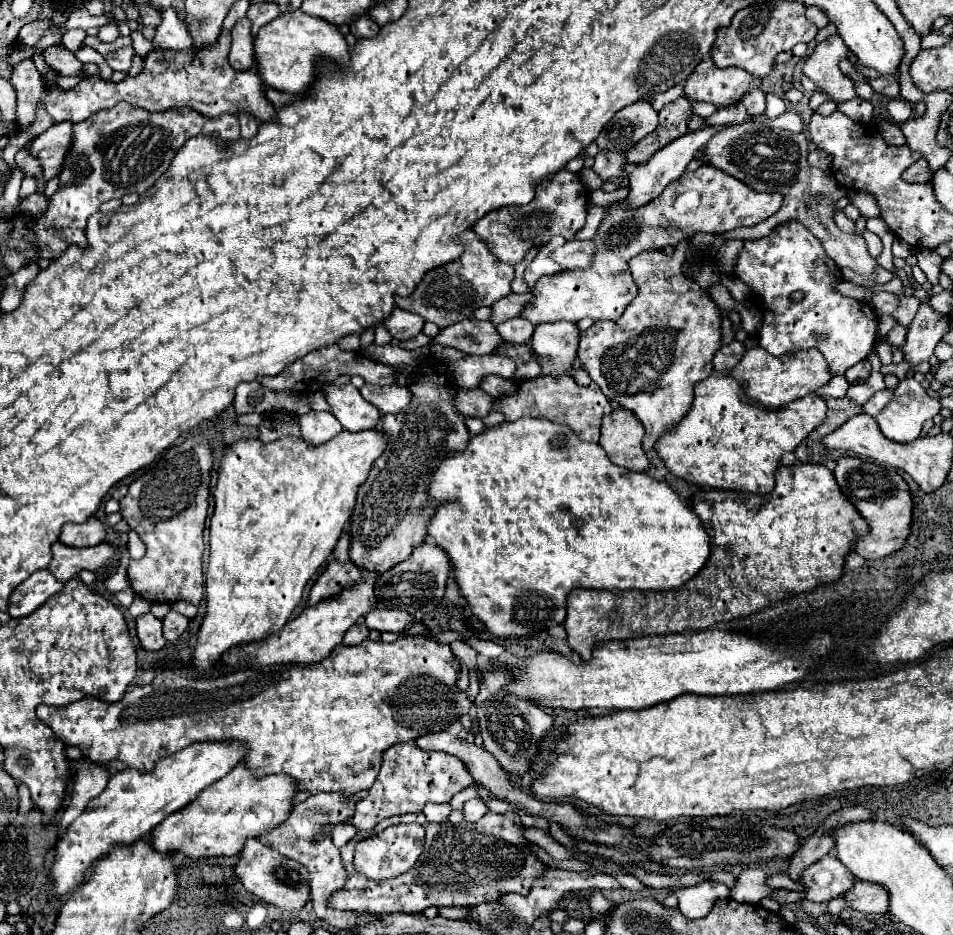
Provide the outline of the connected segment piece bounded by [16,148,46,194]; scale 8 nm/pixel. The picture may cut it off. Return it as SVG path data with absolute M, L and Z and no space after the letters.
M22 148L22 150L16 154L16 166L24 172L24 178L28 178L28 176L34 176L34 178L36 178L36 182L38 182L38 192L42 194L44 188L46 188L46 178L40 174L40 162L36 162L36 158L32 158L26 148Z

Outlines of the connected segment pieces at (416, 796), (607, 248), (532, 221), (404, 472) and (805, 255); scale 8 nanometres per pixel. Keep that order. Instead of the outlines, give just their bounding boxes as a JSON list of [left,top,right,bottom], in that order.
[[348,744,474,830],[520,165,782,326],[474,170,588,264],[350,374,470,574],[736,222,878,376]]

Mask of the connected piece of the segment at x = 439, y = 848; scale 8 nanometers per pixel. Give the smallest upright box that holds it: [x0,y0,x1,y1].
[328,812,548,914]

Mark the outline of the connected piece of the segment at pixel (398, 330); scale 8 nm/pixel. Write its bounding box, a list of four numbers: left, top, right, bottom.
[384,308,424,340]

